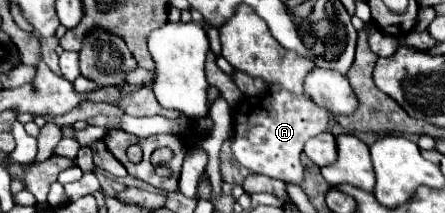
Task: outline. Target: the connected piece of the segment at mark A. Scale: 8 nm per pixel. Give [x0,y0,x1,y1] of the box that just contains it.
[233,87,329,185]

